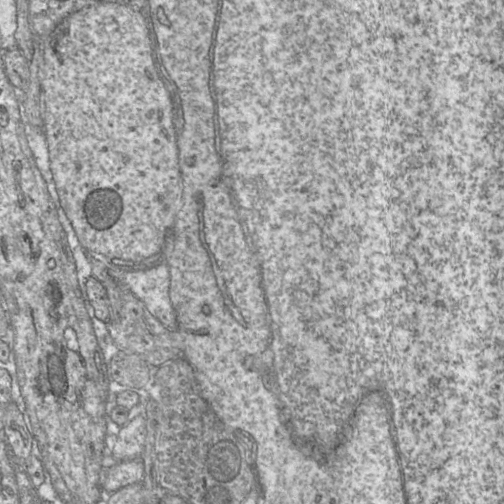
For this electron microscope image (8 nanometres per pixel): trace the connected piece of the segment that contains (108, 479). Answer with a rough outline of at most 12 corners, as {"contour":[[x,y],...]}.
{"contour":[[142,457],[100,472],[102,489],[114,493],[142,482]]}

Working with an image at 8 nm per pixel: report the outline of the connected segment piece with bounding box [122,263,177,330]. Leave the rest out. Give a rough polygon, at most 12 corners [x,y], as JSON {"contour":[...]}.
{"contour":[[165,263],[122,272],[128,290],[165,328],[177,329]]}

